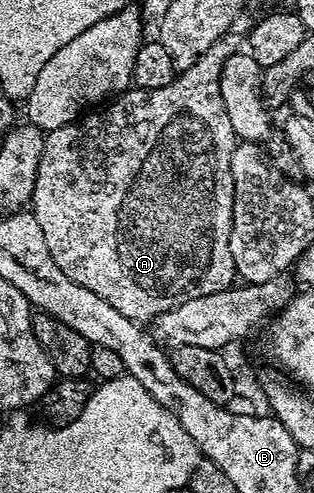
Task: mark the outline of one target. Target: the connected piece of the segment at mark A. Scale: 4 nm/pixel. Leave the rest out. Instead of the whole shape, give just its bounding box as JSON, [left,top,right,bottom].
[31,31,243,323]

